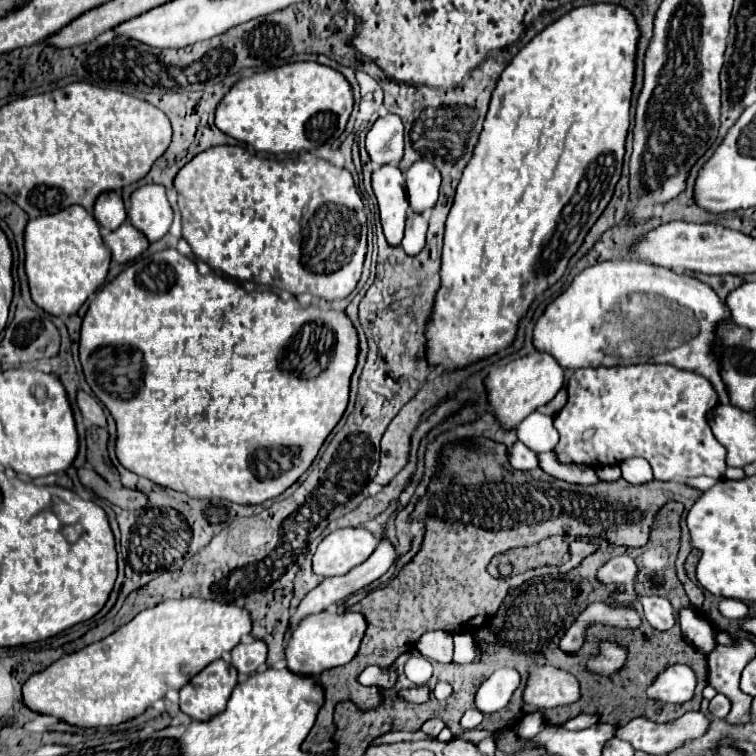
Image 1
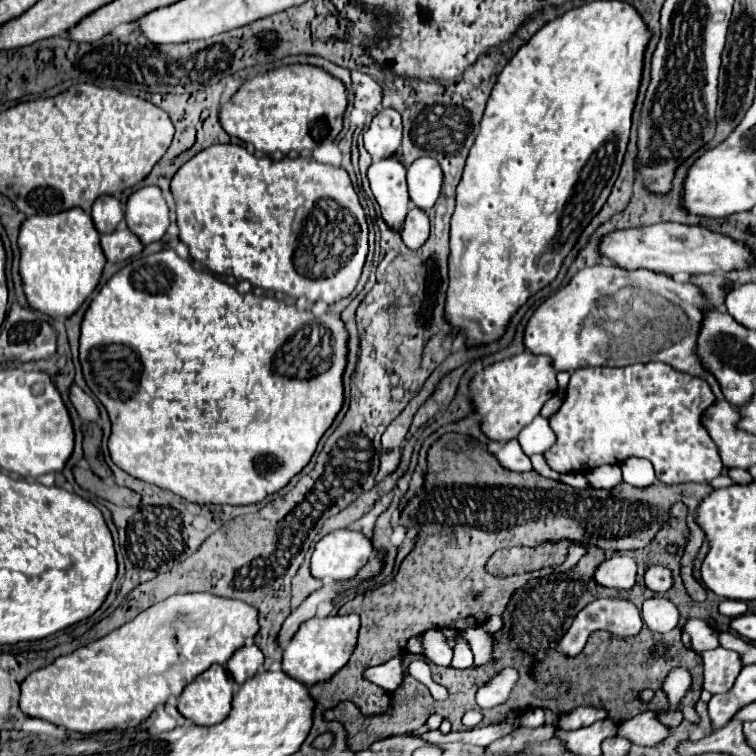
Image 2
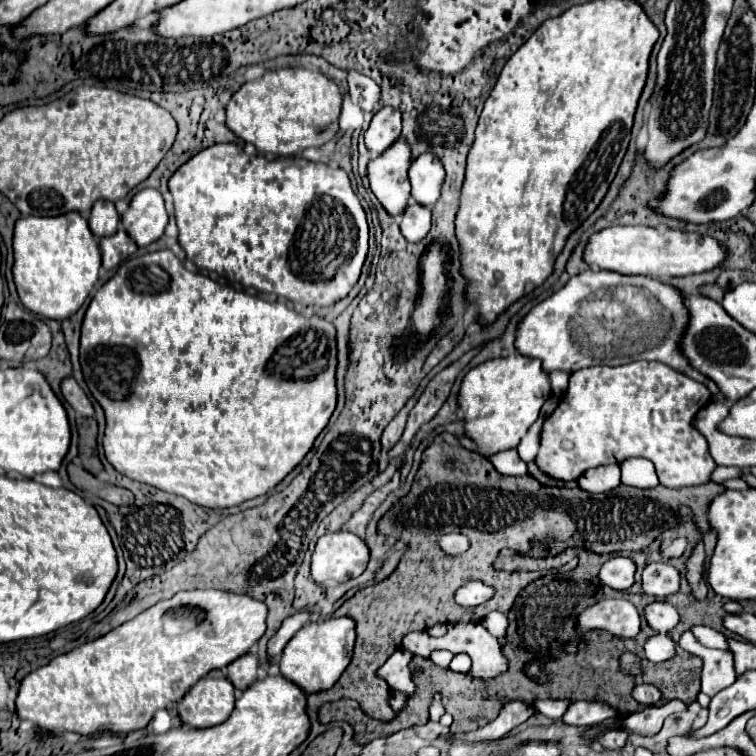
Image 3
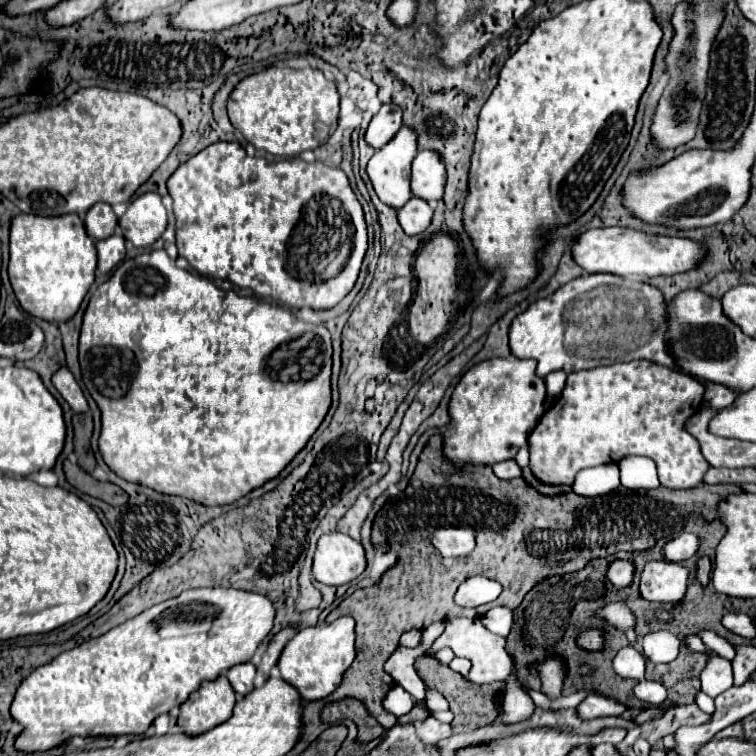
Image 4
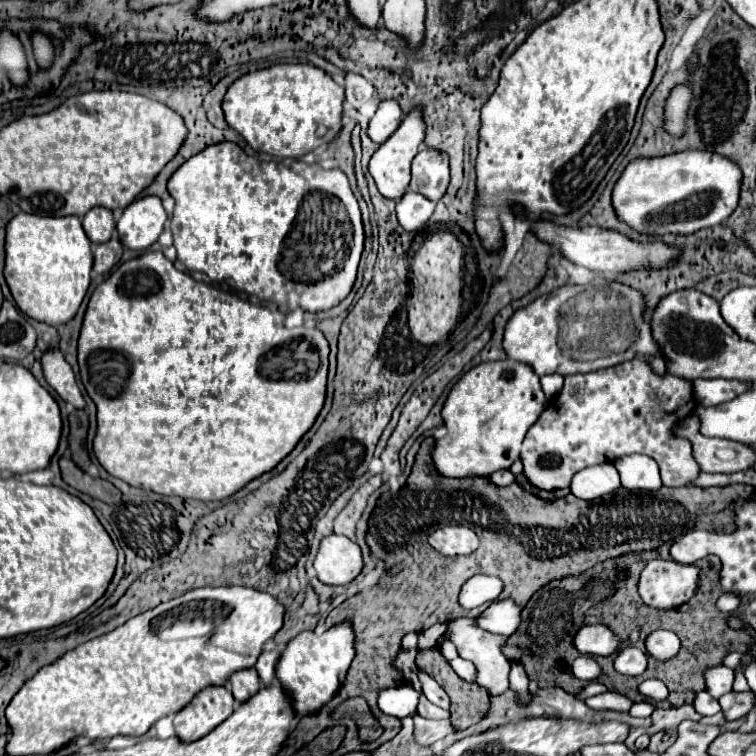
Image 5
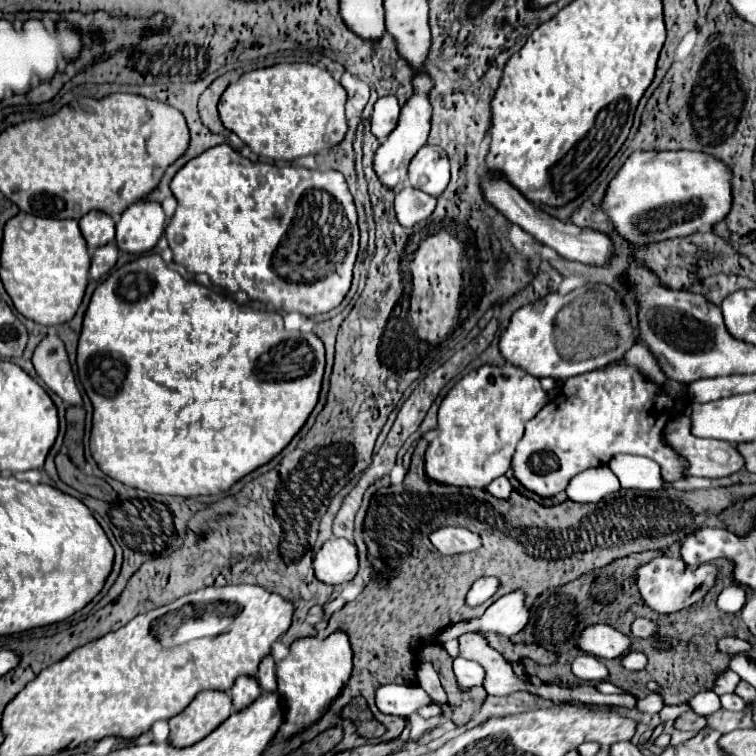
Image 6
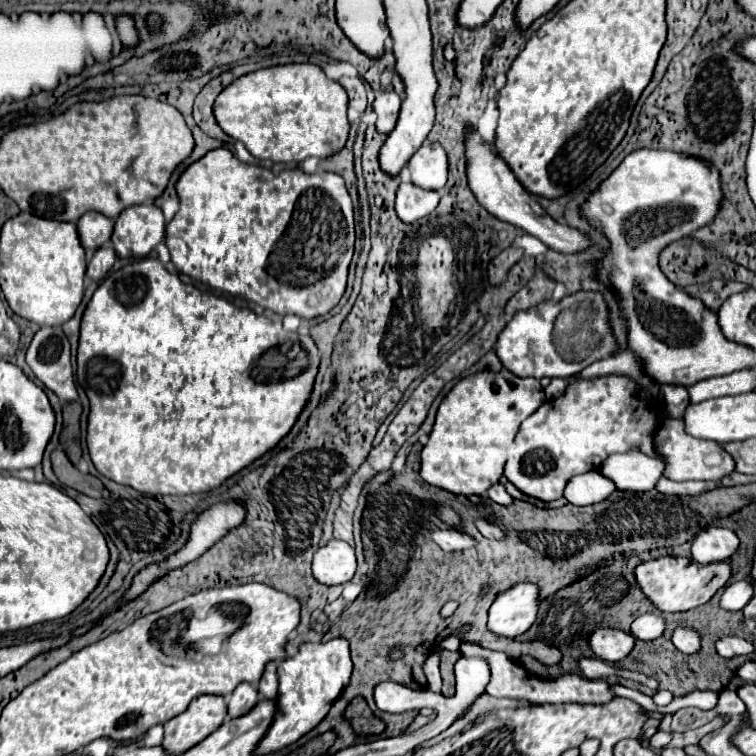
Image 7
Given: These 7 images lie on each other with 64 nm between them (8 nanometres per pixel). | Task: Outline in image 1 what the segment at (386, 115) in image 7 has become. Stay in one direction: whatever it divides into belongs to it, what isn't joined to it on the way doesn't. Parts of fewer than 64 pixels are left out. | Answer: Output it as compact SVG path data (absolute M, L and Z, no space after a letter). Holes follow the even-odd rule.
M396 114L378 118L366 136L366 150L374 168L398 164L404 156L404 126Z

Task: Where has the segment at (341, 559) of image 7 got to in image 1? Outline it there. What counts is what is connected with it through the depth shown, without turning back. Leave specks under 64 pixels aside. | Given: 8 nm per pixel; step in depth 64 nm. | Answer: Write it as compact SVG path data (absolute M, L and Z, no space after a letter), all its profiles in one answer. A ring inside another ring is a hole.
M340 528L328 534L314 554L314 572L328 576L342 576L354 566L362 564L376 548L376 538L370 530Z

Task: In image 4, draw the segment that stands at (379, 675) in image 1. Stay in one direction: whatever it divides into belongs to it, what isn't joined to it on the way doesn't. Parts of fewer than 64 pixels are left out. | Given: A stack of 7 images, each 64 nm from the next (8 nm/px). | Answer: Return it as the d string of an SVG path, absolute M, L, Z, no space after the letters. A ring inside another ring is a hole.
M396 648L396 652L388 658L384 670L386 674L390 674L390 678L394 680L394 684L402 686L406 692L410 692L416 702L424 702L424 684L418 678L416 670L414 670L414 660L422 654L422 648Z

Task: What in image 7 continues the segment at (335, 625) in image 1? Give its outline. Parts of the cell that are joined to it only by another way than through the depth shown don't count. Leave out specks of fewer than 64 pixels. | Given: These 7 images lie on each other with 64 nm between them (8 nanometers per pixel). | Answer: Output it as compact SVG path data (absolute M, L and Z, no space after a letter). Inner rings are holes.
M334 638L332 642L306 642L300 644L298 654L290 660L280 660L278 668L278 710L268 736L260 742L254 754L272 754L310 732L330 710L332 702L348 686L352 674L350 648L346 638Z

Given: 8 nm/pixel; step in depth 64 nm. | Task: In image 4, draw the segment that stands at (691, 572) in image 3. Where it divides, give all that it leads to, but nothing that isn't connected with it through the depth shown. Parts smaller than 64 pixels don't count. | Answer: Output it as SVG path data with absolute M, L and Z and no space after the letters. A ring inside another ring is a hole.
M704 556L697 561L696 566L696 580L702 584L702 586L706 586L710 582L710 574L711 574L711 560Z

